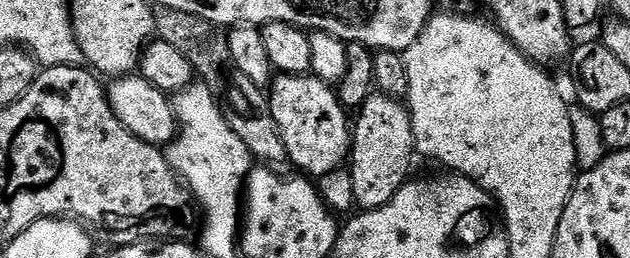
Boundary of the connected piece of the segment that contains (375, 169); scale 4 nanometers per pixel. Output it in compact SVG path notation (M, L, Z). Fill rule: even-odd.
M380 93L370 95L356 115L351 127L351 185L355 189L356 206L361 211L374 211L387 205L410 178L409 166L415 160L413 126L408 106L400 99Z

